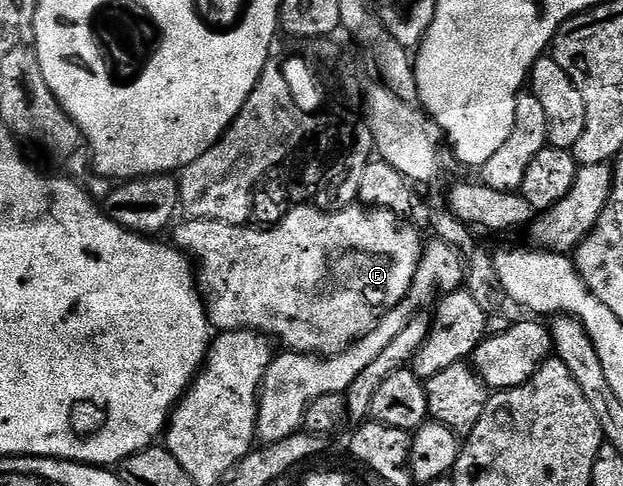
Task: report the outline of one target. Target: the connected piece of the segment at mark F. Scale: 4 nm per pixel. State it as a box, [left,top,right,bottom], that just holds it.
[171,205,422,357]

